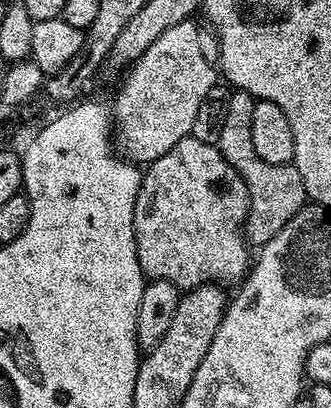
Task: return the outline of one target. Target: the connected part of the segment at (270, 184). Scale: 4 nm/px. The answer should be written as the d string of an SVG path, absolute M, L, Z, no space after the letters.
M229 92L228 105L224 108L222 119L222 135L218 135L216 148L224 156L226 163L230 163L230 167L234 167L234 171L242 175L248 188L248 214L242 230L247 244L252 247L263 247L270 239L274 239L274 235L278 235L278 231L282 231L282 227L286 227L286 223L290 223L290 219L294 219L294 215L298 215L300 209L304 208L306 194L302 175L298 175L295 164L271 165L266 163L266 159L259 157L258 151L254 151L254 143L250 139L250 122L256 102L256 98L249 93Z

